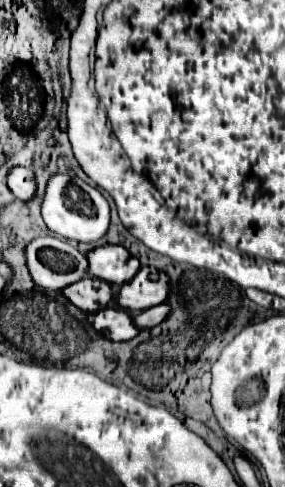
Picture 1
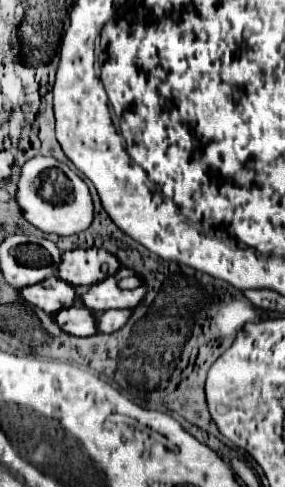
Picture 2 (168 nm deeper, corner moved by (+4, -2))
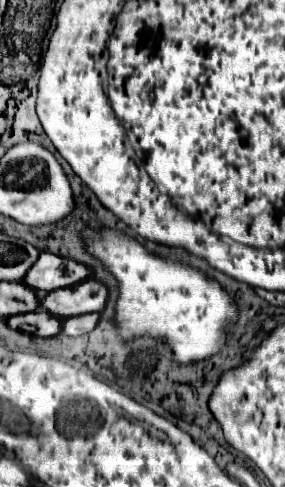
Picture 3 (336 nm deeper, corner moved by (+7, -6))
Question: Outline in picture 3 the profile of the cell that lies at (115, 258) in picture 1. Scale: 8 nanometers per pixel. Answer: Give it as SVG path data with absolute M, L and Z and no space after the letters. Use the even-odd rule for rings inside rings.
M42 252L40 260L36 260L34 268L28 272L24 282L36 292L48 294L52 290L84 282L90 276L92 268L88 268L86 264L78 264L72 258L62 258L52 252Z

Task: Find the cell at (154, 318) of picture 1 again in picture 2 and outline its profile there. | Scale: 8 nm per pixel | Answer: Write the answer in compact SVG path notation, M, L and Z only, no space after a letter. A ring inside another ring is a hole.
M109 310L109 312L103 312L99 318L97 318L97 330L99 332L115 332L119 330L127 318L129 318L131 310Z

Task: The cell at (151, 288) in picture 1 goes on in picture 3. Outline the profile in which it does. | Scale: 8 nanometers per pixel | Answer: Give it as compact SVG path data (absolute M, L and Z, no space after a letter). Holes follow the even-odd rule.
M86 280L70 288L50 292L48 296L42 298L40 306L46 308L48 312L54 312L56 316L68 318L88 312L102 312L106 308L106 300L108 300L106 284L98 280Z

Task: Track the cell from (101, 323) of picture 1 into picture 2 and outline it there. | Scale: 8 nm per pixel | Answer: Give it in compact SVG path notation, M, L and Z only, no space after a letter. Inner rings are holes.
M69 306L61 312L53 314L57 326L73 336L91 336L97 334L95 330L95 316L83 306Z

